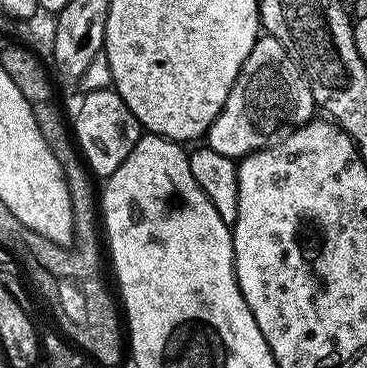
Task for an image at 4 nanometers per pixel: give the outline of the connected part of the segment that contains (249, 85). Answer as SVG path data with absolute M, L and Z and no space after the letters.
M263 33L255 40L253 49L241 65L241 73L233 81L233 89L229 89L229 97L225 97L225 105L221 113L213 121L205 136L206 146L217 149L217 153L225 153L225 157L236 161L245 155L252 155L262 147L269 147L288 129L301 127L310 123L317 108L313 101L313 93L306 81L301 81L301 72L291 54L272 35Z

